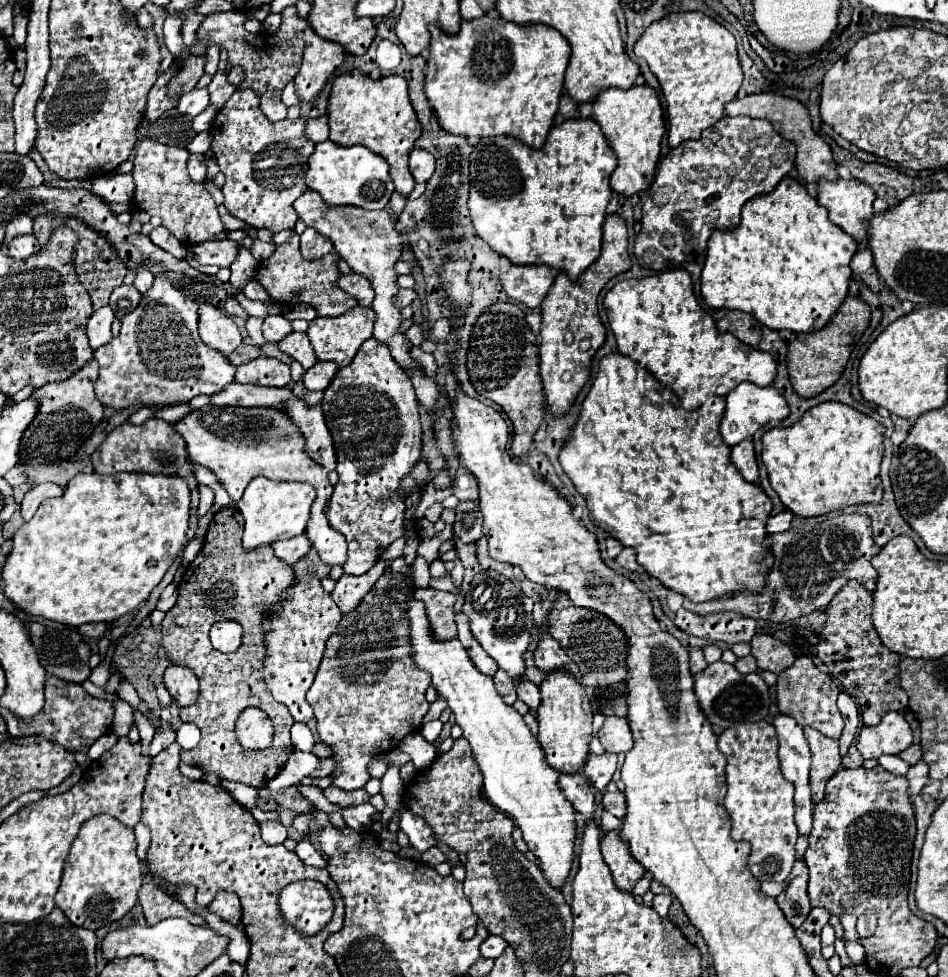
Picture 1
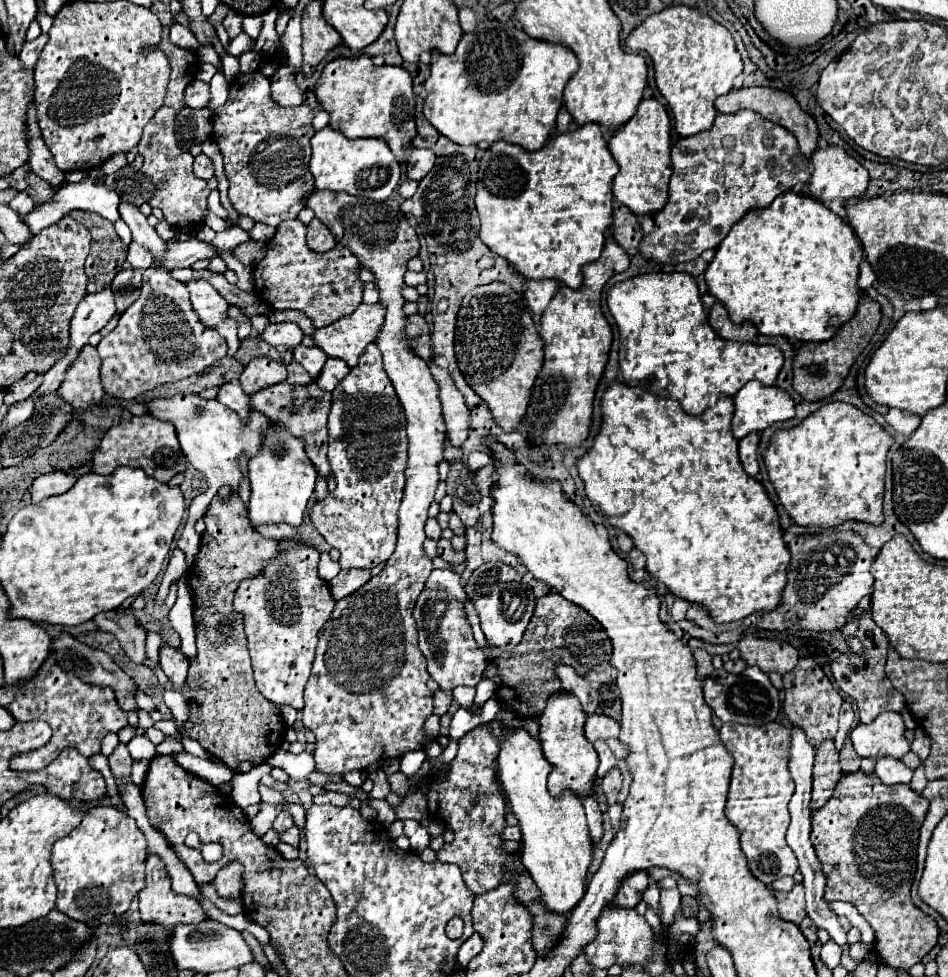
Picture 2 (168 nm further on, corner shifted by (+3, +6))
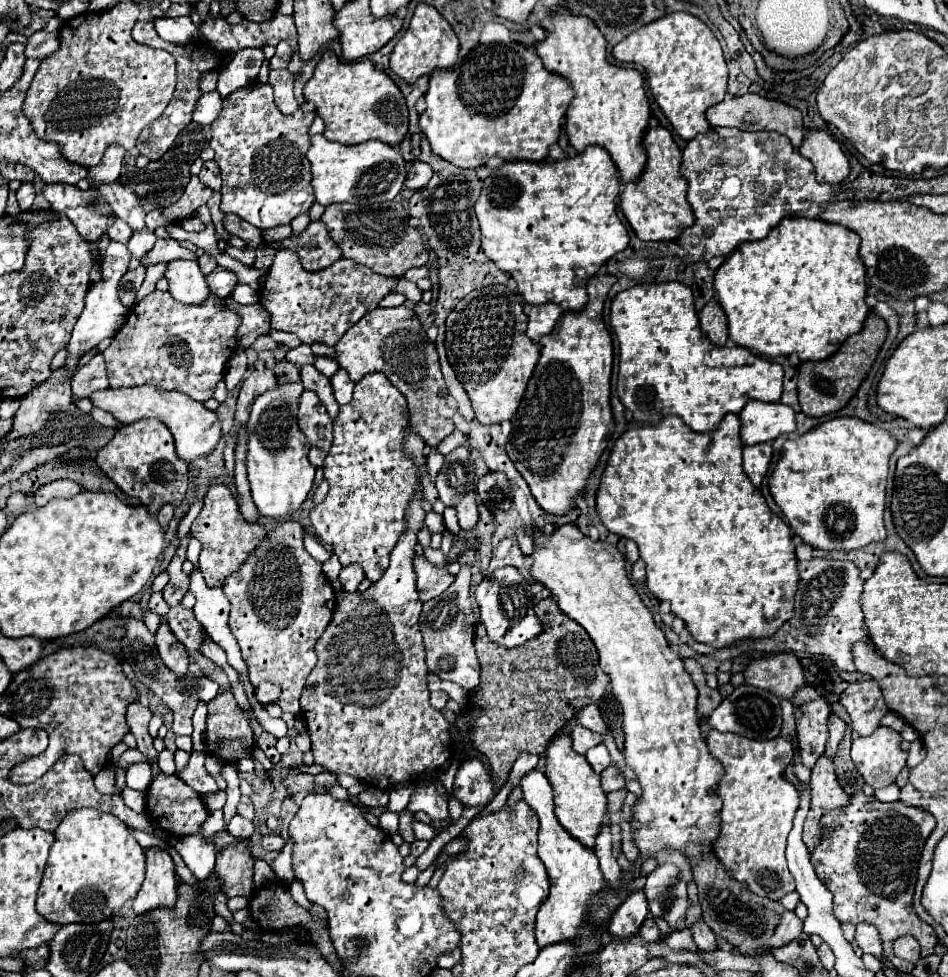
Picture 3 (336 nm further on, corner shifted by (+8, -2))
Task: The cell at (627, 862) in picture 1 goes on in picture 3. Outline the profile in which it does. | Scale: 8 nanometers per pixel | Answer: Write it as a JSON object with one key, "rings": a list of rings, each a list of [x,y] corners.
{"rings":[[[636,890],[628,894],[628,898],[612,914],[608,932],[614,938],[628,938],[638,932],[646,916],[648,916],[648,900],[642,890]]]}

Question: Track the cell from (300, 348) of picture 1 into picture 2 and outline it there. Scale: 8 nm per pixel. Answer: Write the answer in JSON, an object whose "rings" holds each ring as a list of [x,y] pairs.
{"rings":[[[299,344],[299,346],[293,350],[293,356],[295,356],[295,360],[311,374],[313,382],[315,382],[317,376],[321,374],[323,364],[325,364],[325,360],[327,360],[325,352],[321,352],[317,346],[307,348],[307,346],[303,346],[303,344]]]}

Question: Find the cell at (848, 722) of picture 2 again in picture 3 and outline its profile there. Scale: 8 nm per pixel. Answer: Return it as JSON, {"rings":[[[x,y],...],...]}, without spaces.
{"rings":[[[832,714],[830,720],[828,720],[828,730],[830,730],[830,738],[828,738],[828,744],[826,744],[826,756],[834,758],[836,748],[838,748],[838,744],[840,744],[840,740],[844,738],[846,722],[844,722],[842,718],[838,718],[836,714]]]}

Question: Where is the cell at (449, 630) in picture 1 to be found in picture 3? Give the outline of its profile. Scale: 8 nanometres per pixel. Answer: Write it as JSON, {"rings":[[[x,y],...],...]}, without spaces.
{"rings":[[[462,564],[454,584],[444,594],[424,602],[420,612],[420,632],[424,636],[426,664],[436,666],[432,672],[442,680],[450,680],[470,692],[480,682],[480,664],[474,652],[476,618],[468,596],[468,586],[470,586],[470,566]]]}

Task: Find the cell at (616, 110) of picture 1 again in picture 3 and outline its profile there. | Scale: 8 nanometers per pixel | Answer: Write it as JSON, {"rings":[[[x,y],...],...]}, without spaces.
{"rings":[[[650,126],[642,136],[642,146],[648,156],[646,166],[636,180],[624,184],[620,208],[640,240],[674,240],[680,236],[682,228],[694,222],[694,214],[686,202],[686,180],[678,172],[682,162],[680,148],[662,126]]]}

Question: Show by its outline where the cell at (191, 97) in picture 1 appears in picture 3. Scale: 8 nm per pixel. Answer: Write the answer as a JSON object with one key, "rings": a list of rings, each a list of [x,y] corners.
{"rings":[[[216,90],[202,94],[194,106],[192,120],[198,124],[212,124],[216,120],[216,116],[220,114],[220,108],[222,108],[222,98]]]}

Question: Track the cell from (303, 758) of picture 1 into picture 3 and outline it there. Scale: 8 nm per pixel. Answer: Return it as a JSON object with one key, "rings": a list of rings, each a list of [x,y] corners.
{"rings":[[[254,704],[254,714],[256,714],[258,722],[264,726],[264,730],[270,732],[274,738],[282,738],[288,734],[288,726],[282,718],[272,718],[264,708],[260,708],[256,704]]]}

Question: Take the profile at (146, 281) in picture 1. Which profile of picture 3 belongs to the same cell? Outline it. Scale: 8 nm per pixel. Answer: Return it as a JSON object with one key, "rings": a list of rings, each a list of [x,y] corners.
{"rings":[[[146,228],[146,230],[142,230],[142,232],[134,232],[134,234],[132,234],[132,238],[128,240],[128,250],[130,250],[130,254],[132,254],[134,258],[142,260],[142,258],[152,250],[154,242],[156,242],[154,232]]]}

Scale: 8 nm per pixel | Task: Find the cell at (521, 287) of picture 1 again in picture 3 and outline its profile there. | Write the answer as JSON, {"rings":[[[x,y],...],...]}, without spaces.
{"rings":[[[540,304],[540,306],[532,306],[528,312],[528,338],[536,340],[544,334],[550,334],[556,320],[560,318],[562,308],[558,304]]]}

